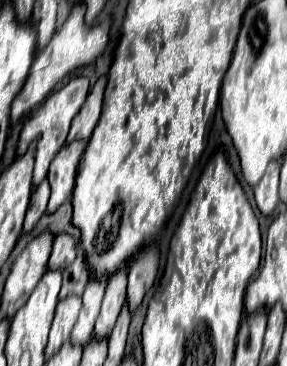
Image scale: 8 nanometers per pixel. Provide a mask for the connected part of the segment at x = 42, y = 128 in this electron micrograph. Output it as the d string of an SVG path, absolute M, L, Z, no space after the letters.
M77 76L73 80L69 80L61 90L53 92L31 116L29 120L25 122L23 130L21 130L21 136L19 136L19 146L17 146L17 154L23 156L27 152L27 148L35 144L35 172L33 172L33 186L37 188L43 178L47 176L47 170L49 170L49 164L51 160L57 156L57 152L63 148L65 144L65 138L67 138L67 132L69 132L69 126L71 126L71 120L75 118L75 114L81 110L85 98L89 94L89 78L87 76Z

